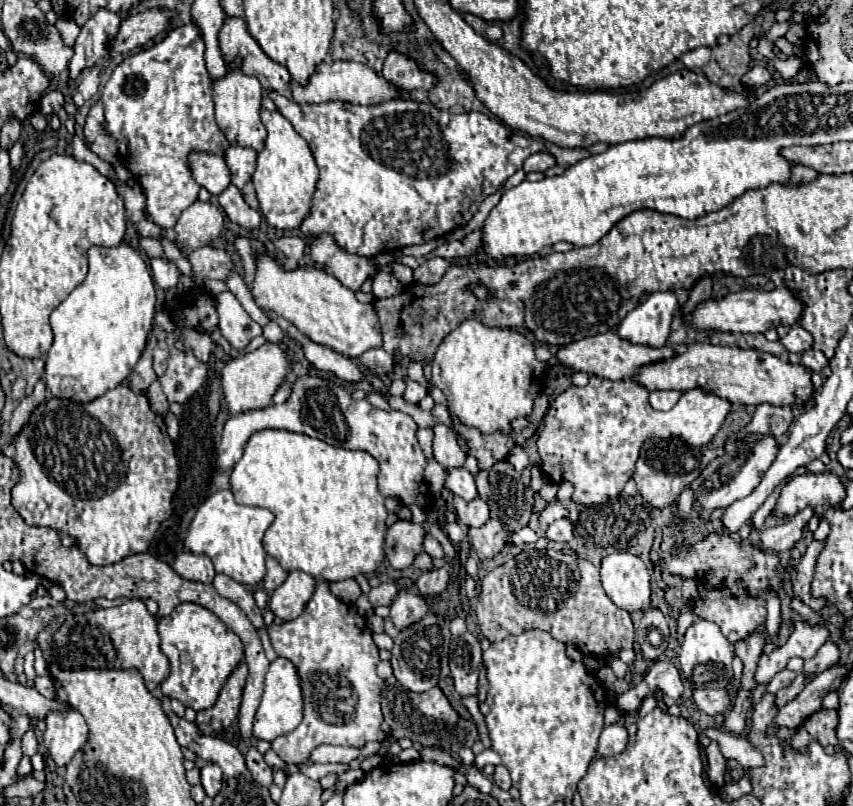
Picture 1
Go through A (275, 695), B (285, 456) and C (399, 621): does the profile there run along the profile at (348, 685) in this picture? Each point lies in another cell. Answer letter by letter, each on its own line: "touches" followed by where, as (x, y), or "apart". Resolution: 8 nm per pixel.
A: touches (301, 695)
B: touches (323, 580)
C: apart

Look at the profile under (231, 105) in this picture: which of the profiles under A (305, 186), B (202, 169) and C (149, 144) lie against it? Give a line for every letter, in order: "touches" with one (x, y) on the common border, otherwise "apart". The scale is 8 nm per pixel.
A: touches (264, 128)
B: apart
C: touches (215, 116)

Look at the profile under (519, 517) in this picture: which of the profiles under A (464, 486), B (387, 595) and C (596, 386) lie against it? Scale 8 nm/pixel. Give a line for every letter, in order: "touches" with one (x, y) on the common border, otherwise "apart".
A: touches (476, 485)
B: apart
C: touches (542, 472)

